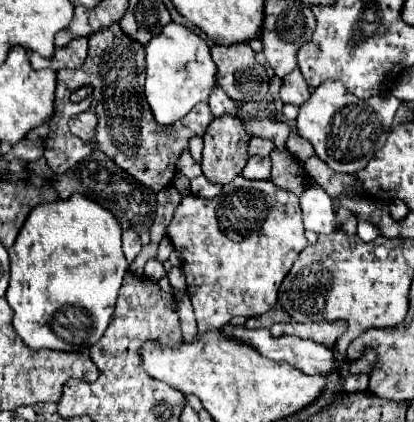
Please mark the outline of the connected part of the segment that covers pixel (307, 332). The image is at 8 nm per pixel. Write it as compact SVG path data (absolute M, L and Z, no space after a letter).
M337 319L337 321L309 321L309 323L277 323L271 327L273 337L281 335L297 335L301 339L313 339L325 347L333 347L337 337L347 329L347 323Z

